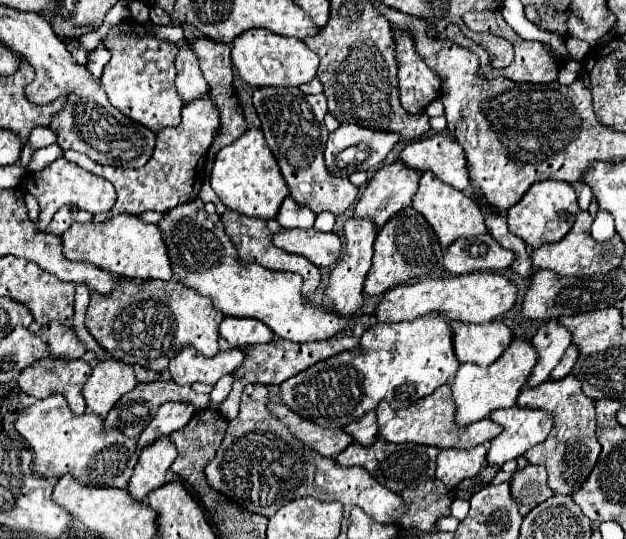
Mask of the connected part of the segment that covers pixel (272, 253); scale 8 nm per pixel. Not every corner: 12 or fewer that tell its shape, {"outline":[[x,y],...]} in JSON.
{"outline":[[237,211],[221,221],[245,263],[293,271],[303,297],[319,287],[319,269],[271,243],[267,223]]}

